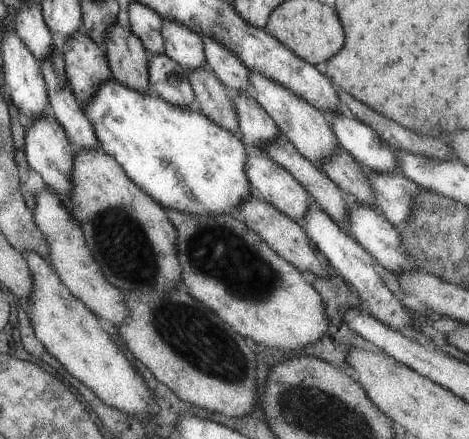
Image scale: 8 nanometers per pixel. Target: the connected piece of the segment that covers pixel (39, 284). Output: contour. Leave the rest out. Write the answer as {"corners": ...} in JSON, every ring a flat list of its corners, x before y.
{"corners":[[31,251,22,253,22,256,27,260,32,277,31,294,23,305,28,312,33,333,44,348,56,360,59,360,60,364,64,365,70,376,85,384,106,406,117,408,126,415,134,415,141,421,149,416,149,412,153,414,153,398,150,396,151,392,145,380,135,371,129,360,126,360,124,354,116,347,114,341,110,340,108,334,100,327,95,314,91,313,81,300,72,296,55,270,41,256]]}

